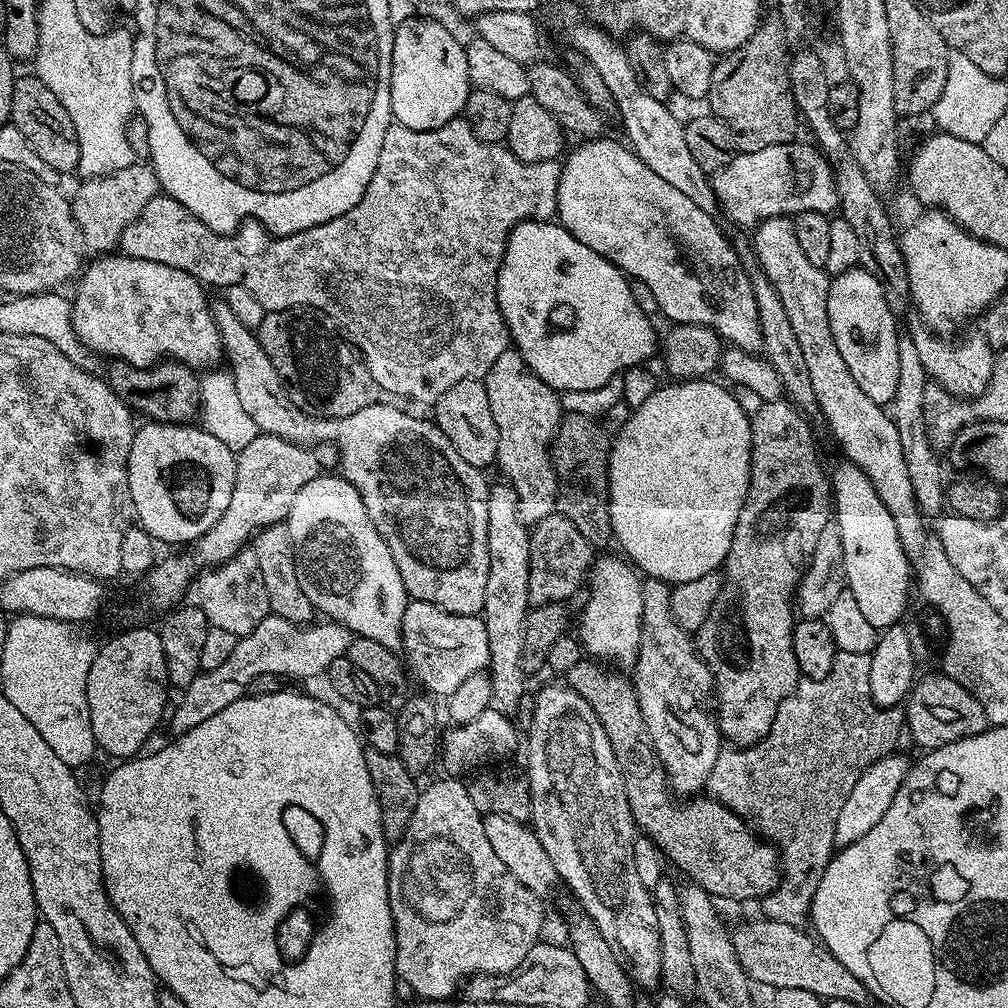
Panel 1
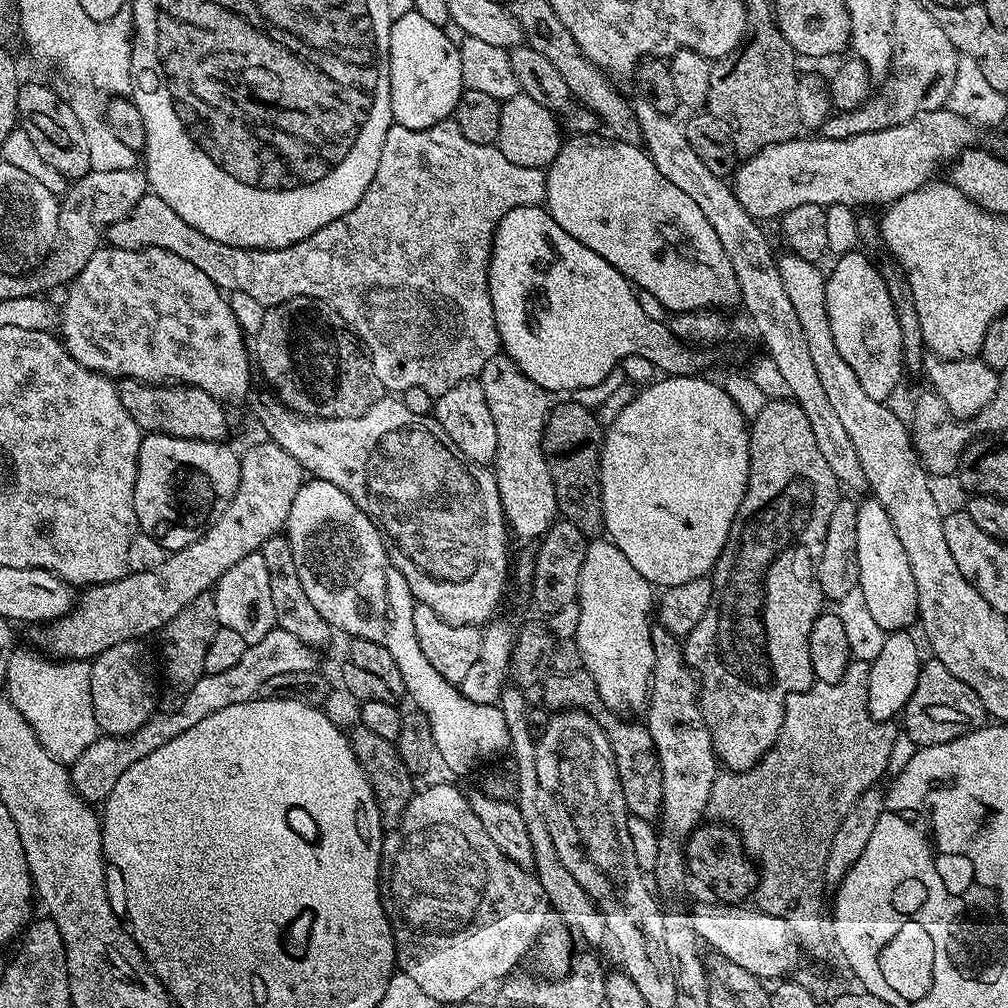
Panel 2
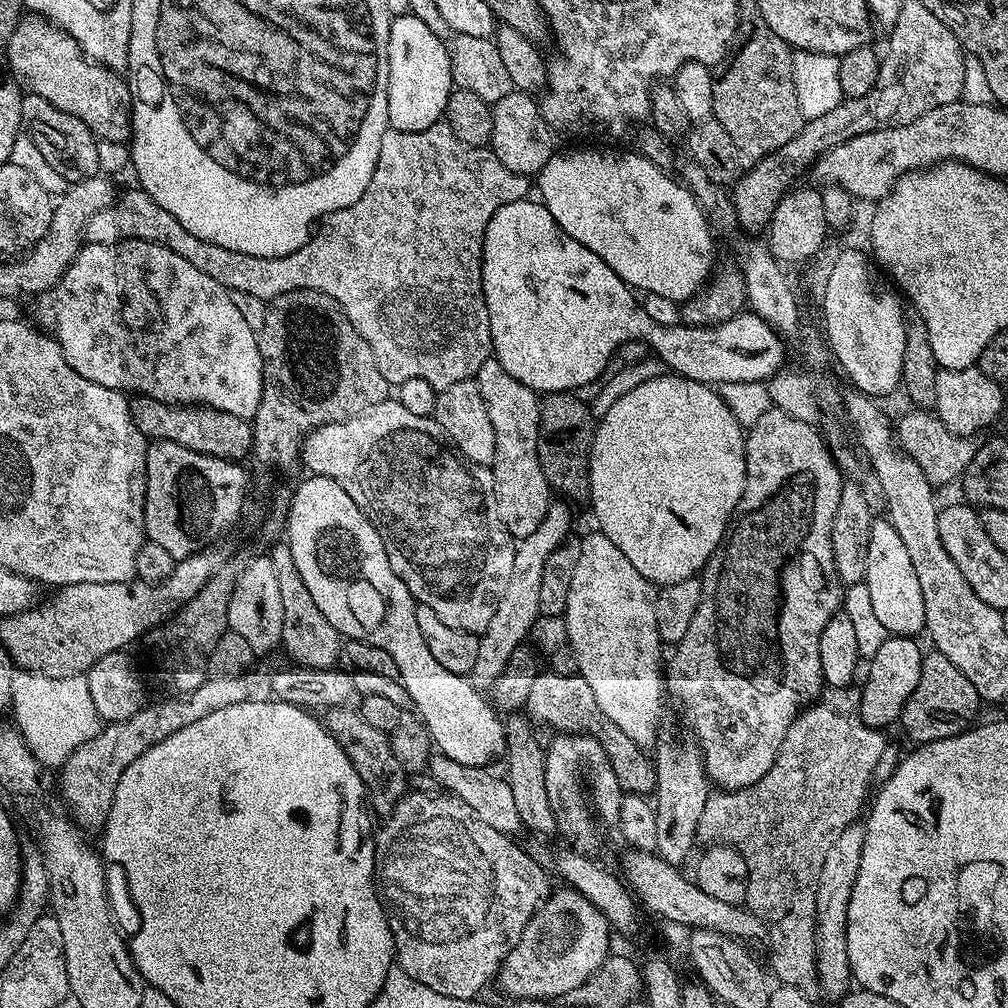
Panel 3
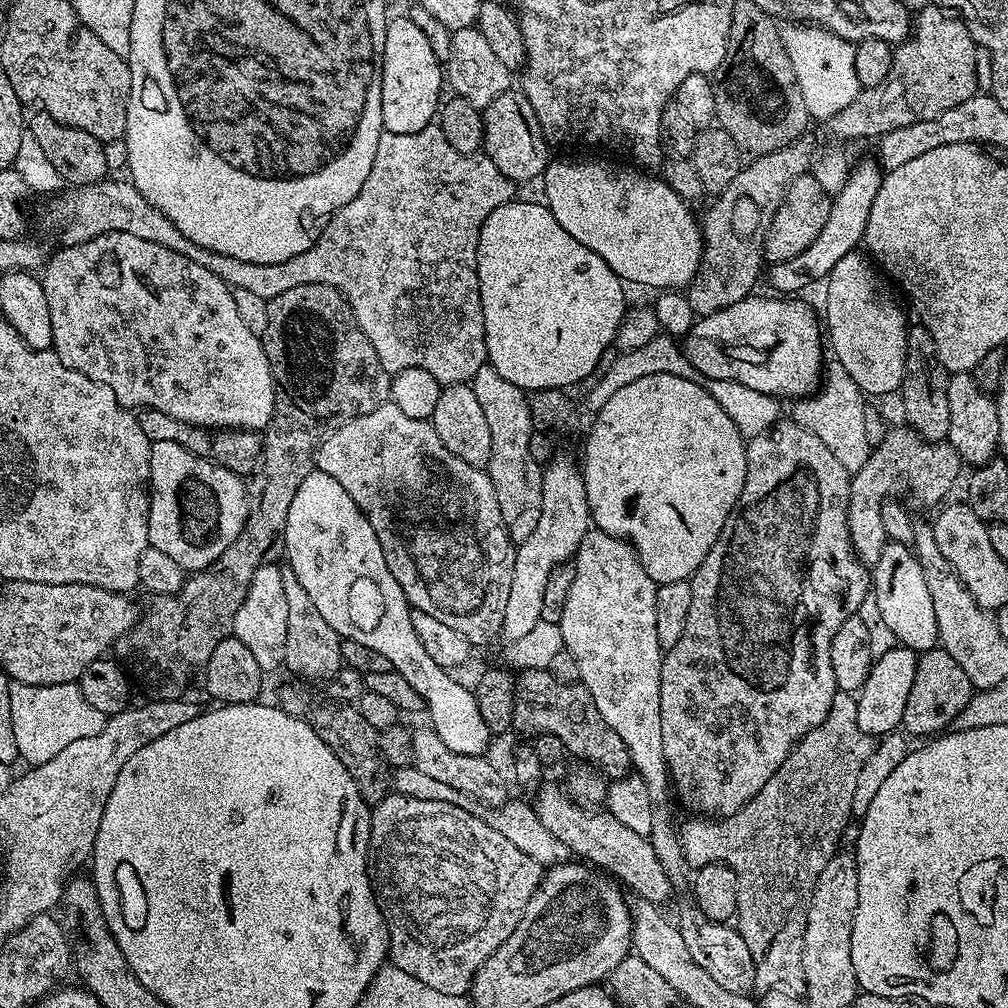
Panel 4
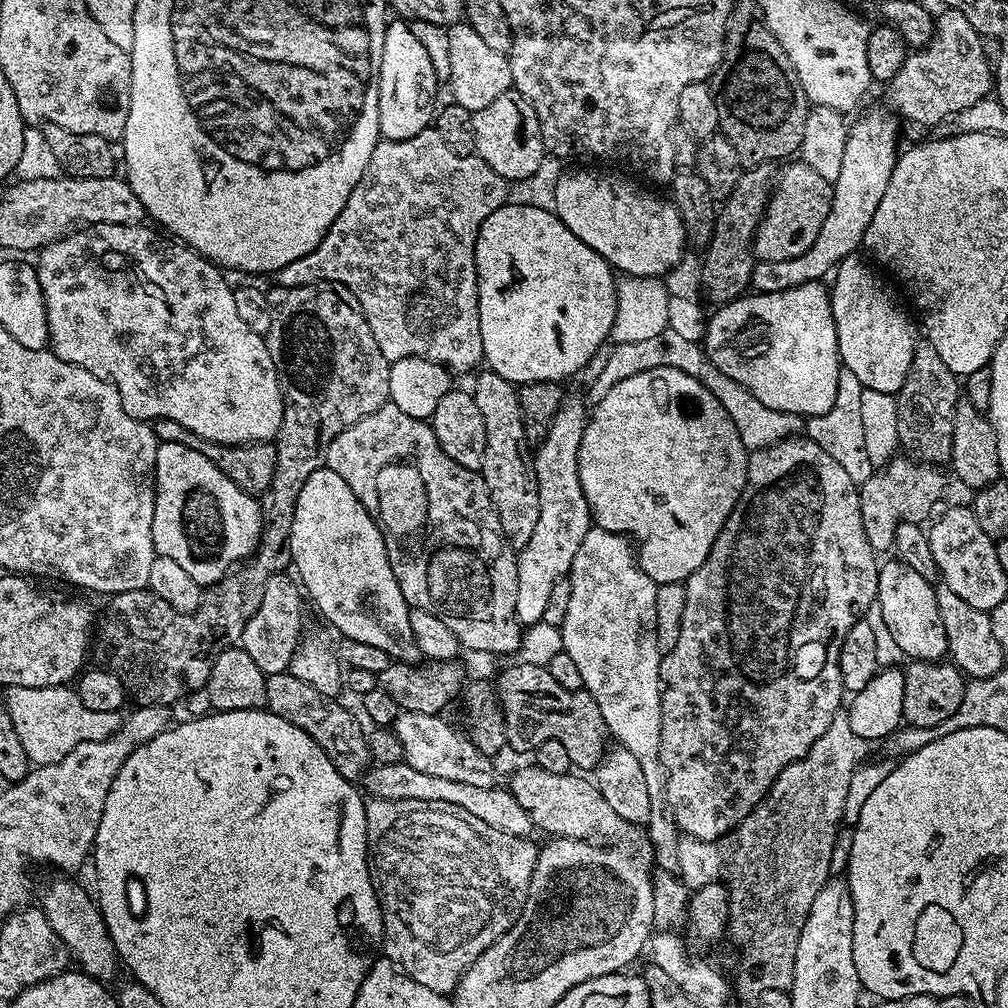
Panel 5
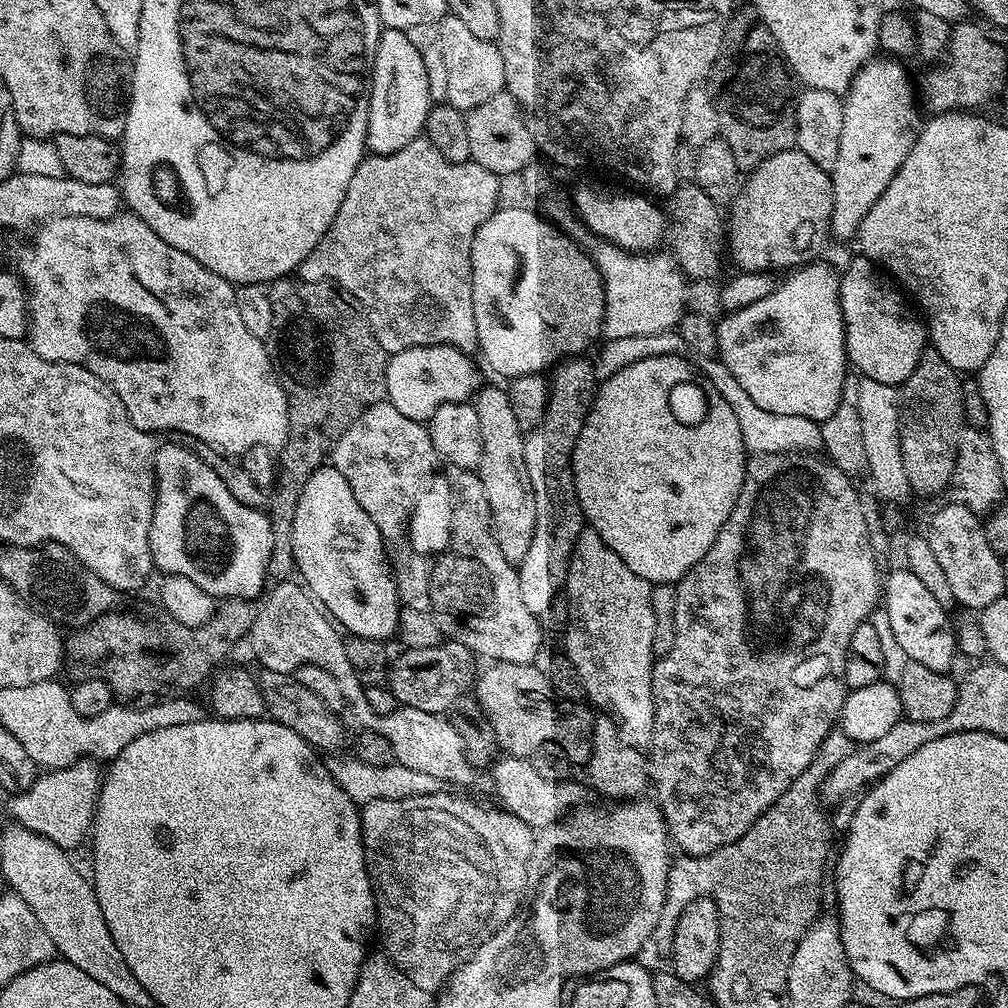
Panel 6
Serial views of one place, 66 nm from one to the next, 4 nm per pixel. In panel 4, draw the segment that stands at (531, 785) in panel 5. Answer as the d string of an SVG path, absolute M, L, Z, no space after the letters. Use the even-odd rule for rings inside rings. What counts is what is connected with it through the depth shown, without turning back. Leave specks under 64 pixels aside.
M544 782L535 792L534 807L542 826L546 826L546 830L550 830L550 834L554 834L558 842L565 844L569 853L576 855L577 852L589 860L589 865L597 864L598 867L605 868L610 875L617 876L626 887L633 888L639 899L664 906L668 895L674 892L674 887L665 870L662 870L649 837L634 834L634 830L622 826L622 822L608 815L607 811L589 810L577 804L561 785L559 788L556 784Z

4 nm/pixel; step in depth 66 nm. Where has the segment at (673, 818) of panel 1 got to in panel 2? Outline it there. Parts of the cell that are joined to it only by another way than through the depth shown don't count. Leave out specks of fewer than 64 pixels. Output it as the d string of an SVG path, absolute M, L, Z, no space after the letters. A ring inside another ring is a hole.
M581 670L569 676L549 675L542 685L542 691L544 691L543 703L549 709L586 712L598 722L598 726L606 733L608 741L612 744L614 762L620 775L620 785L628 803L629 813L643 820L655 821L661 813L662 806L662 770L647 727L643 723L631 724L628 721L631 719L609 708L598 694L594 678L590 678L590 674L586 671ZM719 822L695 828L688 840L686 859L691 879L697 880L704 888L713 892L717 901L726 904L740 904L756 891L758 868L740 841L740 836L733 828Z

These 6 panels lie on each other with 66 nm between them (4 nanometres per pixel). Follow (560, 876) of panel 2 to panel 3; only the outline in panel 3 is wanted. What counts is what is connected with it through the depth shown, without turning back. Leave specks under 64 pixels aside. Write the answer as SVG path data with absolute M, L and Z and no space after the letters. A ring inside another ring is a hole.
M512 714L504 720L504 751L508 760L508 772L506 779L510 791L514 793L514 803L520 815L521 825L529 828L536 838L548 838L544 836L556 836L556 815L552 812L550 798L546 794L546 758L545 748L538 746L534 738L534 724L527 715Z

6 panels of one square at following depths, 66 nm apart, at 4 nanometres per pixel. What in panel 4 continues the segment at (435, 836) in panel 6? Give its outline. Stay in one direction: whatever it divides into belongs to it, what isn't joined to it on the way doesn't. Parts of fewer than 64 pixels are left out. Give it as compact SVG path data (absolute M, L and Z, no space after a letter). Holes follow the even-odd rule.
M389 794L371 809L368 833L372 890L388 923L391 963L441 994L465 995L486 958L522 922L522 914L540 884L542 865L530 854L522 854L514 842L502 838L485 820L450 802L422 802Z

